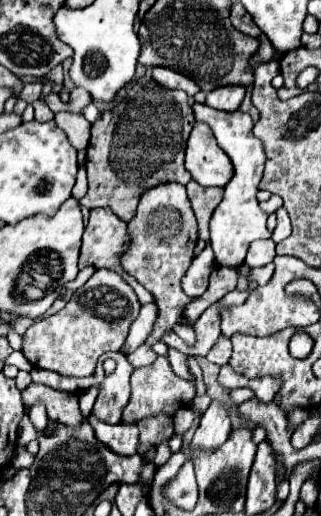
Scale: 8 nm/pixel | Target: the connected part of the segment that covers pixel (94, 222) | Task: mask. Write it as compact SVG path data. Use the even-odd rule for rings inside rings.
M91 209L91 215L89 215L89 223L85 227L85 233L83 233L83 247L81 247L81 257L79 257L79 269L87 267L87 265L93 265L93 267L105 267L105 269L111 269L111 271L117 271L131 287L133 291L137 293L139 301L143 305L155 301L153 293L149 293L145 287L141 287L129 273L125 273L119 265L119 259L117 255L123 251L123 243L127 241L127 223L121 221L115 213L111 213L111 209Z

